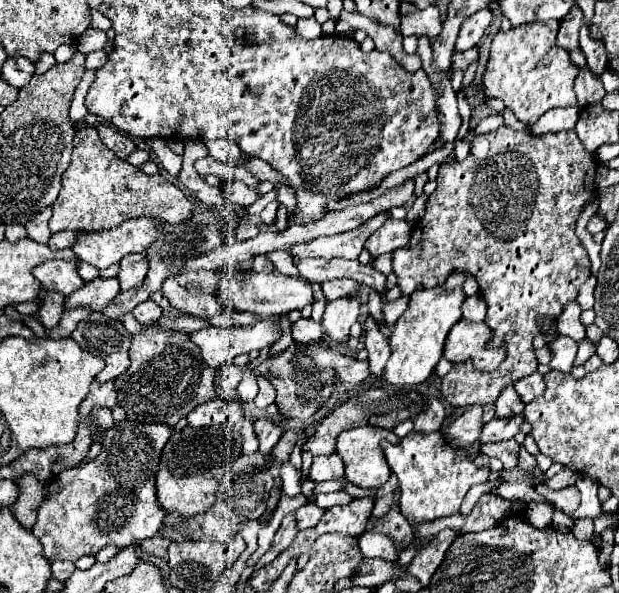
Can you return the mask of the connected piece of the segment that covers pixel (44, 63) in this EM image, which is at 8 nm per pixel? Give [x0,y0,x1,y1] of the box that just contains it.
[34,53,56,75]

